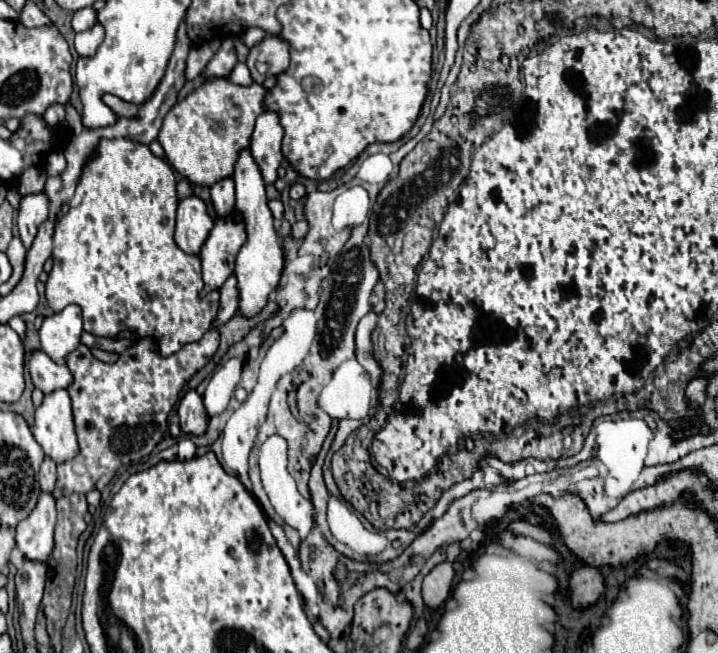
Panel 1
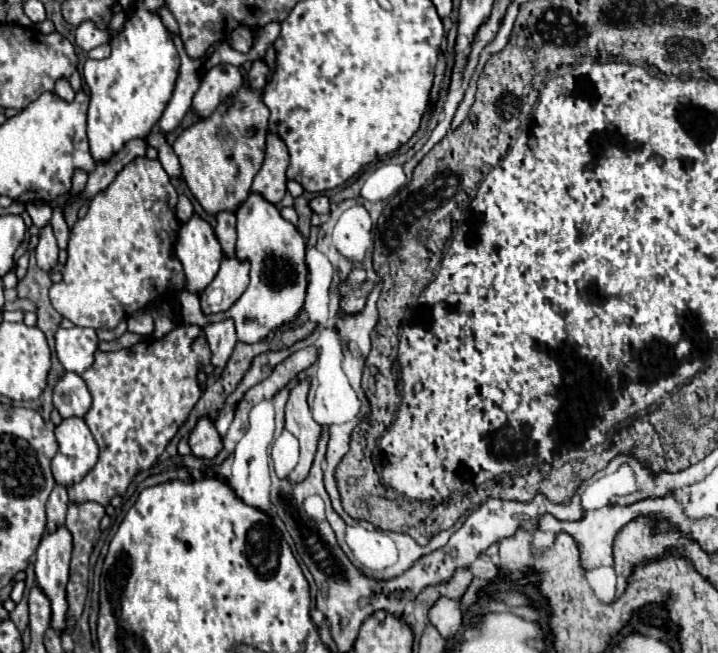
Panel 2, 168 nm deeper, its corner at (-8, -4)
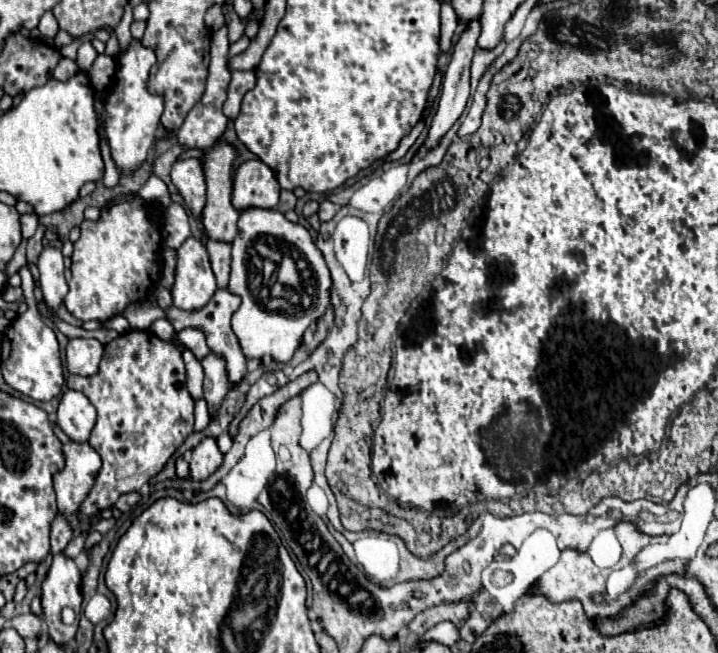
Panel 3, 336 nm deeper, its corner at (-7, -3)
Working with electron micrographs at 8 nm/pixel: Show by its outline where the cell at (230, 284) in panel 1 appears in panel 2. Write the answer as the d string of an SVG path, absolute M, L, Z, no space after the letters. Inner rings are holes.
M222 320L221 322L208 324L203 329L208 340L212 356L214 356L214 376L222 372L226 366L226 360L230 358L234 344L236 344L236 330L234 330L234 320Z

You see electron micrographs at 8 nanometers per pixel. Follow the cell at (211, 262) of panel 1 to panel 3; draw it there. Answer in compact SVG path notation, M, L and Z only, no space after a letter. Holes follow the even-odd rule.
M217 289L217 293L213 295L213 299L201 309L201 311L193 311L193 313L187 313L187 311L181 311L177 307L167 307L165 313L167 313L167 319L173 323L175 331L181 331L185 327L199 327L205 331L205 337L207 337L207 345L211 349L213 355L217 357L223 357L225 359L225 367L227 367L227 379L231 385L237 385L243 381L243 377L247 375L247 359L245 355L241 355L241 347L237 343L237 337L233 335L233 329L231 329L231 315L237 311L237 307L241 305L241 299L237 299L237 295L229 295L229 291L221 291Z

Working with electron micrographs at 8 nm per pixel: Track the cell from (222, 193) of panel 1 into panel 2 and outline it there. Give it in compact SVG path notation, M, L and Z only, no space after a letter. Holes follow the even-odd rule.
M228 210L218 212L214 230L216 230L218 242L222 246L222 252L226 256L232 256L234 248L236 248L236 216L234 216L234 212L228 212Z

